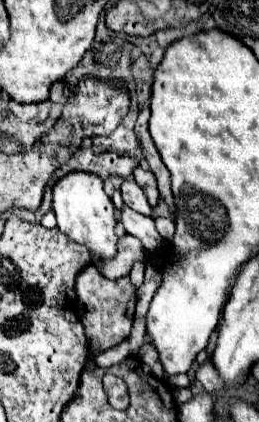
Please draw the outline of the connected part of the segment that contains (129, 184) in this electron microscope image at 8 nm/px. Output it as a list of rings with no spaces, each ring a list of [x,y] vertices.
[[[132,177],[124,179],[120,191],[122,191],[124,203],[126,203],[130,209],[134,209],[134,211],[138,211],[138,213],[142,213],[142,215],[150,215],[150,213],[152,213],[152,207],[150,207],[150,203],[148,203],[148,199],[146,199],[142,187],[140,187]]]

